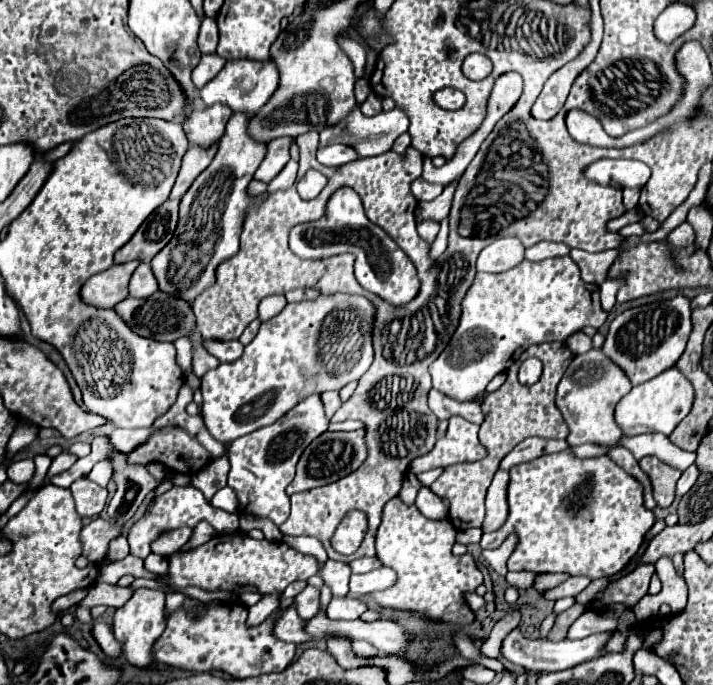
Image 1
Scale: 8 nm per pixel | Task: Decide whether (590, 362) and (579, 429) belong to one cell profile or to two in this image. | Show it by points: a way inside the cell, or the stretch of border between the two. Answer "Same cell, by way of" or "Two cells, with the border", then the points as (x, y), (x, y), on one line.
Same cell, by way of (598, 396)

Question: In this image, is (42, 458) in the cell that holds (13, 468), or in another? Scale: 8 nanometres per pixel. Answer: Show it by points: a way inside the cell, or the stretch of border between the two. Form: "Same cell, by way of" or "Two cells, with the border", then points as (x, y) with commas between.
Two cells, with the border (28, 483), (34, 478), (35, 475), (35, 463), (33, 459)

